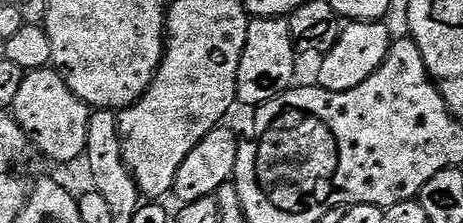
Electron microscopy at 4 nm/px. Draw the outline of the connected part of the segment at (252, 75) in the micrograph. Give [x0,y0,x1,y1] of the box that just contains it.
[238,18,296,107]

